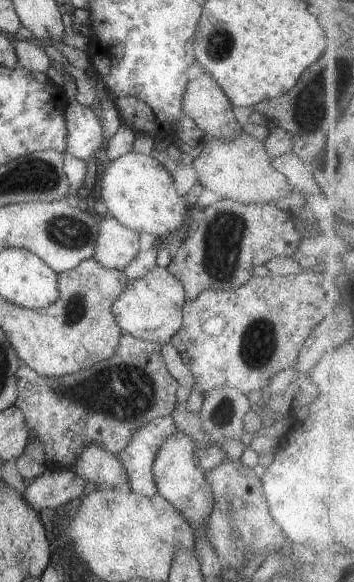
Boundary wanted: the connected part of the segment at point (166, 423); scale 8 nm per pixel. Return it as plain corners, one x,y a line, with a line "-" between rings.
171,416
157,417
134,432
130,441
115,455
126,470
130,490
152,497
158,494
153,465
164,442
178,428

